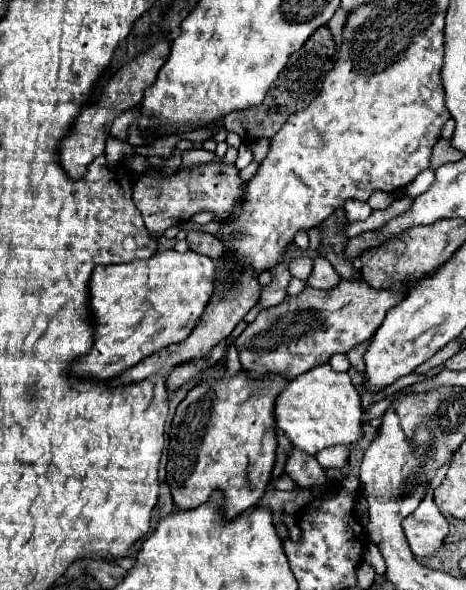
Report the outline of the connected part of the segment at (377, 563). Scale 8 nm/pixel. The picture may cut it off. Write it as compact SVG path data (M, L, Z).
M369 544L369 546L365 548L365 552L363 552L363 562L371 564L377 574L385 574L385 570L387 570L381 552L375 552L375 544Z

